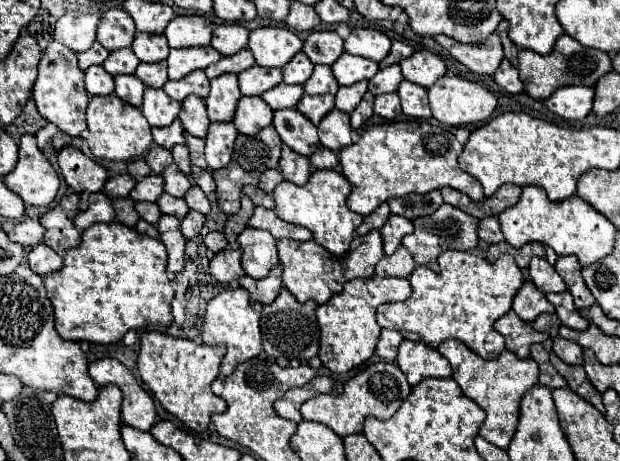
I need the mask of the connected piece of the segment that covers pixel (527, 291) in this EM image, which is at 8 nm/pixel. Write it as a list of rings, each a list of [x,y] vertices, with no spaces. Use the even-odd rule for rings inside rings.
[[[524,282],[520,286],[520,290],[514,296],[512,310],[526,322],[532,322],[536,316],[540,316],[544,312],[554,312],[552,304],[532,282]]]

